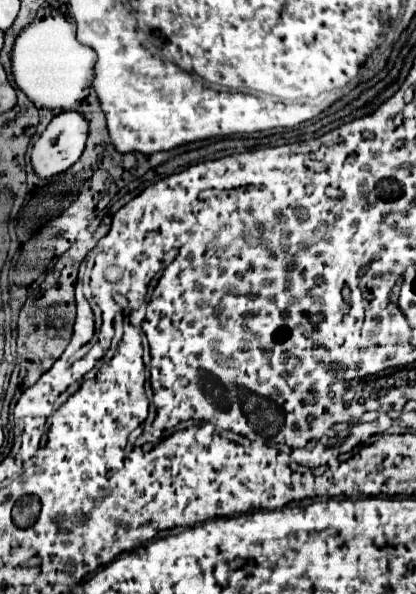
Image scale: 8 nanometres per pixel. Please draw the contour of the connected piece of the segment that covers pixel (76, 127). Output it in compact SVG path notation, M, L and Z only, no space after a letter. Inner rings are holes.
M68 110L68 112L54 116L52 122L48 124L48 128L42 132L42 136L38 138L38 142L32 148L34 172L42 178L50 178L50 176L56 176L56 174L68 170L80 158L88 132L90 132L90 122L84 118L82 112Z

